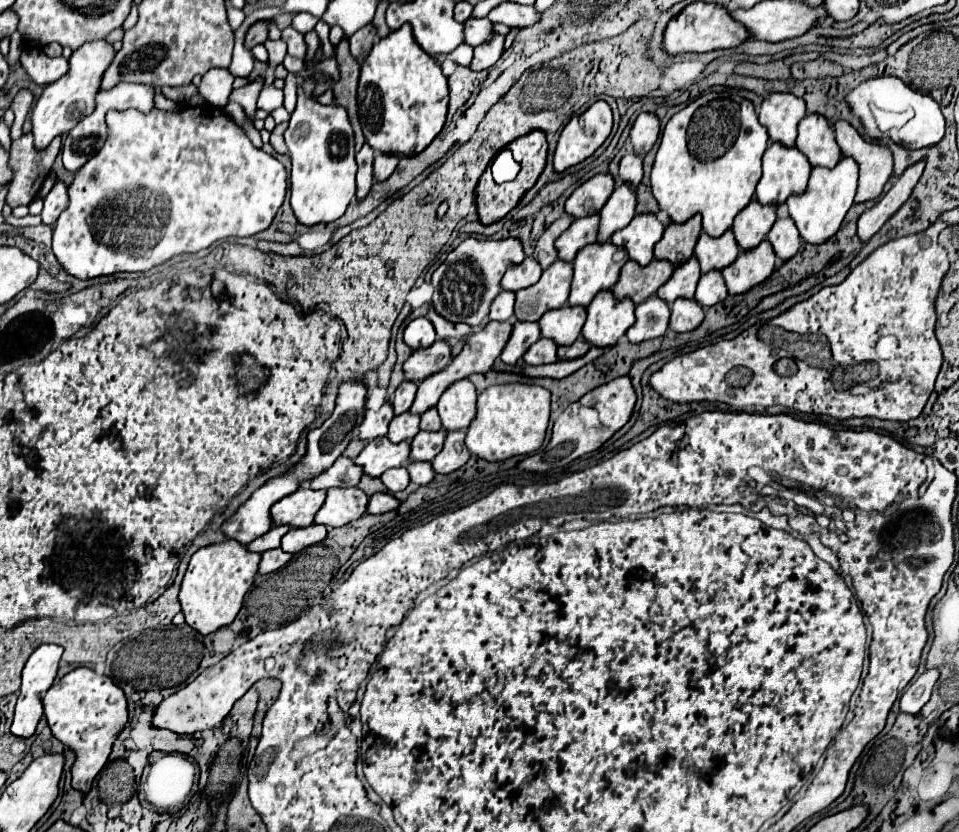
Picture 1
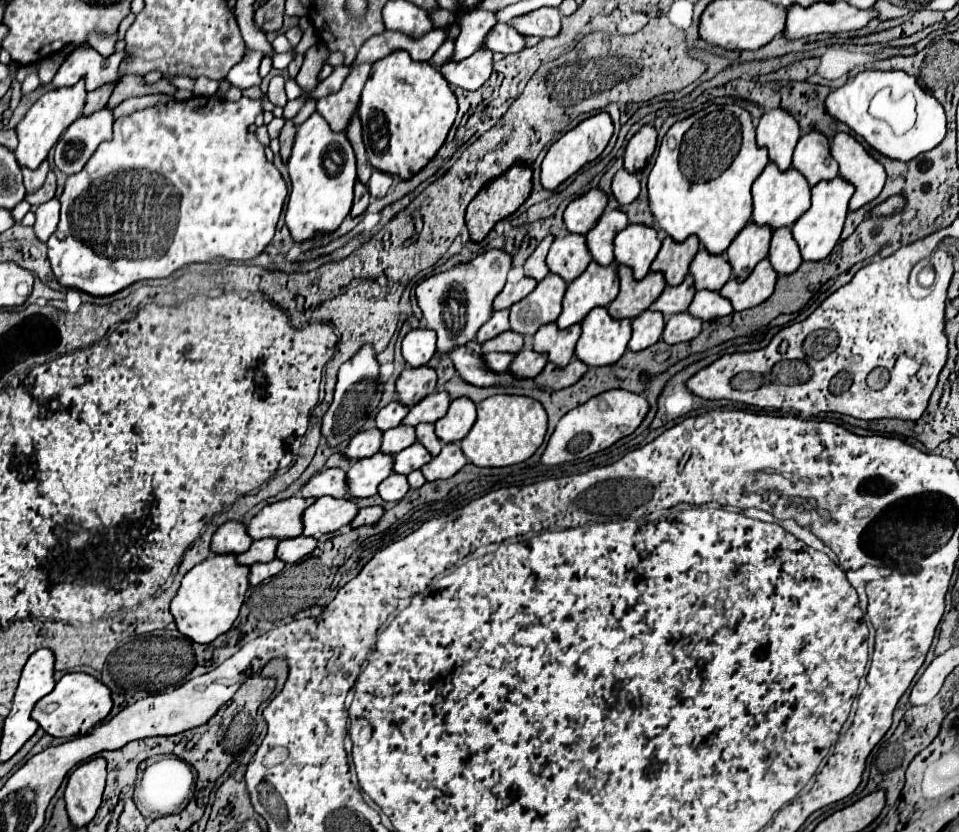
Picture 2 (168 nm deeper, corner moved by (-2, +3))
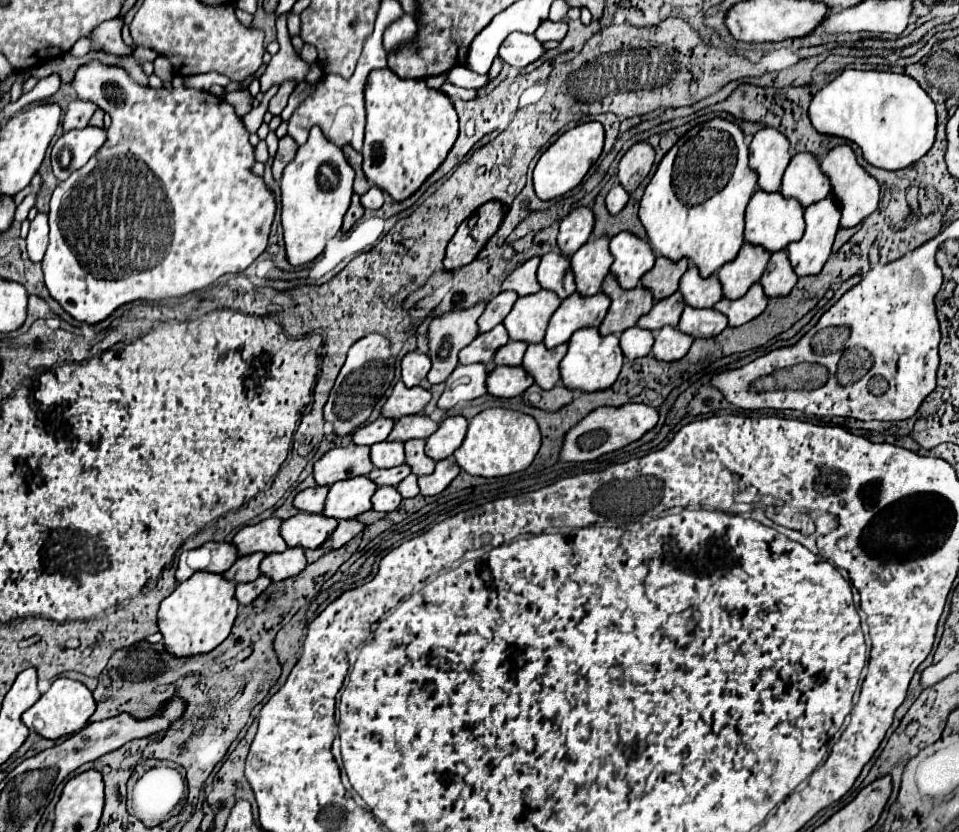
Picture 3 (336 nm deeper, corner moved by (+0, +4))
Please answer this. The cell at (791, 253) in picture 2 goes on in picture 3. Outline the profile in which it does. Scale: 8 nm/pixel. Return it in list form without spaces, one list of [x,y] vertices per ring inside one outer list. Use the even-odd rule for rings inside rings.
[[[785,250],[775,252],[765,268],[763,278],[761,278],[761,286],[763,286],[765,296],[769,300],[789,296],[789,292],[795,288],[795,284],[797,284],[797,276],[793,276],[793,268],[789,264]]]

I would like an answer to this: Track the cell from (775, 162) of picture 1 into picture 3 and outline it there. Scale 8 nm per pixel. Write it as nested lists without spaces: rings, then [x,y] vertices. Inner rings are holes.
[[[757,190],[753,194],[745,212],[745,242],[753,246],[761,246],[773,254],[773,252],[785,250],[791,242],[801,240],[803,230],[805,230],[803,210],[797,200],[787,200],[781,196],[781,192],[767,194],[763,190]]]

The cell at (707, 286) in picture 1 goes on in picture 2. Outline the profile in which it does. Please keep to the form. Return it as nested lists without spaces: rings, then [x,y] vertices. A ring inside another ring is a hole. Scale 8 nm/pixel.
[[[697,291],[695,299],[689,305],[689,313],[703,321],[725,317],[731,311],[733,311],[731,303],[725,301],[725,297],[721,297],[721,293],[711,293],[711,291]]]

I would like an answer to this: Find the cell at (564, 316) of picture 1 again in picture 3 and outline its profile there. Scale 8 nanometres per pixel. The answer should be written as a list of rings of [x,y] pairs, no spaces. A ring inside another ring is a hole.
[[[529,344],[525,358],[523,358],[523,368],[533,376],[535,384],[541,390],[551,390],[559,382],[559,364],[563,356],[567,354],[567,344],[561,344],[553,350],[547,350],[545,344]]]

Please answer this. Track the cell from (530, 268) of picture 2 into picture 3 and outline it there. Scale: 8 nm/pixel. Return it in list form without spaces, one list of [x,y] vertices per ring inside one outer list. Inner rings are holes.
[[[539,258],[527,260],[523,266],[513,270],[505,278],[505,284],[501,284],[501,290],[513,290],[517,296],[529,296],[539,292],[541,286],[537,284],[537,276],[535,276],[537,266],[539,266]]]

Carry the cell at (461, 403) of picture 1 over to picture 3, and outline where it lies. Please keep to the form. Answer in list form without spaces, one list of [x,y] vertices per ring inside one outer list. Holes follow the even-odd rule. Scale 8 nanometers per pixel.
[[[451,416],[447,418],[429,438],[425,444],[425,454],[439,462],[445,460],[449,456],[453,456],[453,452],[461,446],[463,438],[467,432],[467,420],[463,416]]]

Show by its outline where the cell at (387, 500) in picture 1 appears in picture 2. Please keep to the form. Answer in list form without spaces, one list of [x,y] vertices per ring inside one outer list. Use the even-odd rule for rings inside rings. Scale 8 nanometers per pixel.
[[[379,505],[363,507],[363,509],[357,513],[357,517],[351,521],[351,527],[359,527],[359,525],[375,525],[375,523],[381,519],[383,513],[385,513],[385,509],[379,507]]]

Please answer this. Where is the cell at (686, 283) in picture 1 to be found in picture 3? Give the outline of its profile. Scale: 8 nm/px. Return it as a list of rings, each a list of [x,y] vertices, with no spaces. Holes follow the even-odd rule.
[[[675,292],[673,296],[655,302],[651,312],[641,316],[637,324],[641,324],[641,328],[651,330],[651,332],[655,332],[655,330],[659,330],[663,326],[677,326],[683,308],[685,308],[683,298],[681,298],[679,292]]]

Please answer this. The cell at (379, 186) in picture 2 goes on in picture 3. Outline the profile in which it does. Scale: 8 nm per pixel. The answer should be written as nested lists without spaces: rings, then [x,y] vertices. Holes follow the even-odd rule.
[[[373,186],[367,194],[361,196],[361,206],[365,210],[379,210],[383,206],[383,192],[377,186]]]

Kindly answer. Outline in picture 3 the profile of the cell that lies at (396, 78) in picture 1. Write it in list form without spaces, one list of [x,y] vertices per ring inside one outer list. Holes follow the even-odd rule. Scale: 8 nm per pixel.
[[[389,68],[373,70],[365,88],[367,128],[363,142],[365,178],[395,202],[407,200],[443,164],[459,136],[457,112],[451,100],[429,90],[423,80],[401,80]]]

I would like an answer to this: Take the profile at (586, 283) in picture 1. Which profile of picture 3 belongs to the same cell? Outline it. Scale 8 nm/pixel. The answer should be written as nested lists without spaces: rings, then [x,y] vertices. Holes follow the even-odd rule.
[[[603,292],[591,298],[571,294],[553,314],[543,344],[547,348],[555,348],[559,344],[565,344],[573,336],[573,332],[581,328],[599,328],[601,320],[607,314],[607,308],[609,300]]]

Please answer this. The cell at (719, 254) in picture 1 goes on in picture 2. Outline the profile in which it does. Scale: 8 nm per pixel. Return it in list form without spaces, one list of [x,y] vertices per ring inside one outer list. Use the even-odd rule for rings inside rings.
[[[703,247],[695,255],[695,259],[691,261],[689,273],[695,277],[697,291],[701,291],[701,289],[717,291],[733,275],[731,273],[731,265],[727,265],[727,255],[725,253],[713,255],[707,249],[703,249]]]

